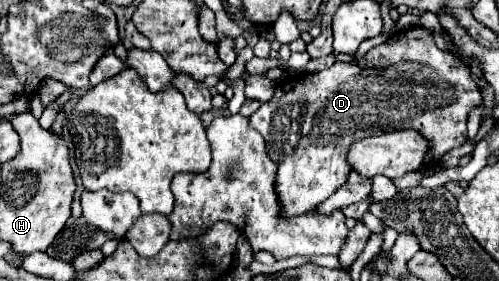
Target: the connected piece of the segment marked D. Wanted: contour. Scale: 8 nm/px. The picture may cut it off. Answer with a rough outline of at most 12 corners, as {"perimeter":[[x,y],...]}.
{"perimeter":[[420,26],[286,78],[250,116],[284,216],[348,180],[356,140],[418,128],[424,165],[482,94]]}

